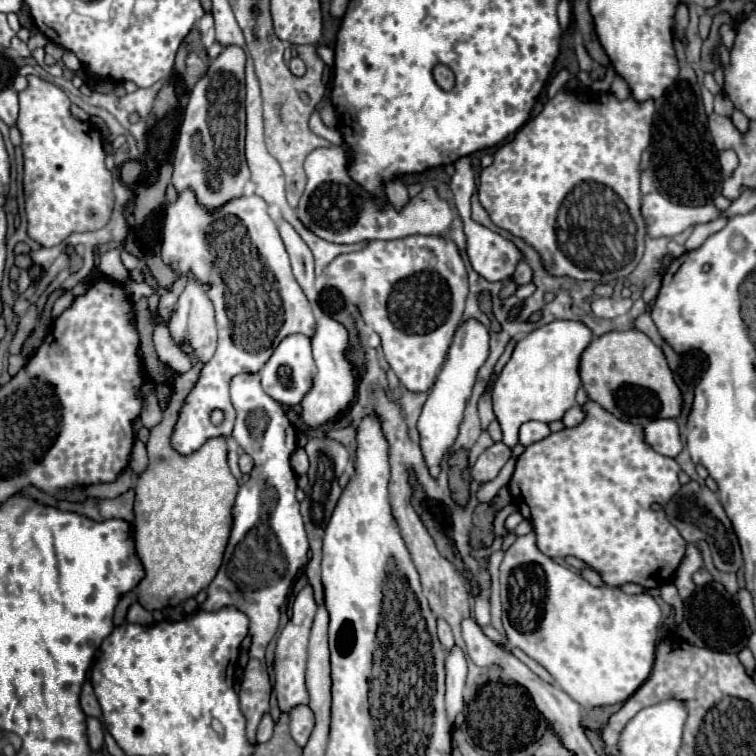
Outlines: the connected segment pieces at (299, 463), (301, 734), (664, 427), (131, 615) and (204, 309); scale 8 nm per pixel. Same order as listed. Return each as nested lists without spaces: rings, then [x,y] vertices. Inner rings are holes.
[[[296,448],[292,454],[292,470],[296,474],[306,474],[308,472],[308,456],[302,448]]]
[[[296,706],[290,712],[290,734],[298,746],[306,746],[312,728],[314,728],[314,712],[308,706]]]
[[[654,420],[646,426],[646,442],[660,454],[676,458],[682,452],[678,424],[674,420]]]
[[[138,602],[132,604],[132,606],[128,608],[128,616],[126,616],[126,620],[128,620],[128,622],[134,622],[134,624],[152,624],[152,622],[154,622],[152,614],[146,612]]]
[[[188,272],[188,284],[176,302],[176,312],[170,320],[170,332],[178,344],[188,340],[194,346],[196,352],[194,352],[194,356],[190,356],[192,364],[208,362],[214,356],[218,336],[216,336],[216,318],[214,318],[212,300],[208,300],[208,286],[200,284],[200,280],[196,280],[190,272]]]

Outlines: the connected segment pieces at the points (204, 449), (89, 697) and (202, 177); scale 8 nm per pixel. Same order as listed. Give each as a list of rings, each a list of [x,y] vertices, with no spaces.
[[[198,364],[190,372],[172,380],[174,396],[168,410],[164,410],[162,424],[150,430],[150,440],[146,444],[146,448],[150,446],[148,470],[136,482],[136,554],[146,574],[124,600],[132,604],[136,598],[146,610],[176,606],[204,590],[222,564],[232,530],[232,506],[238,494],[238,482],[228,468],[226,440],[222,436],[208,440],[208,444],[202,444],[192,456],[180,456],[170,446],[180,404],[184,404],[184,396],[188,396],[192,384],[196,384],[202,366],[204,364]]]
[[[90,680],[84,682],[84,688],[82,688],[82,696],[80,696],[80,704],[82,704],[82,710],[86,712],[86,716],[96,716],[102,720],[102,712],[100,712],[100,704],[94,696],[94,690],[92,690],[92,684]]]
[[[226,46],[194,86],[180,128],[172,184],[178,192],[184,192],[186,188],[192,190],[196,200],[210,212],[228,204],[228,200],[242,196],[244,186],[250,180],[244,158],[244,64],[244,50],[240,46]]]

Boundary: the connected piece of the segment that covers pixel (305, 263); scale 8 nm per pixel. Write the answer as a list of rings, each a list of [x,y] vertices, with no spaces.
[[[282,222],[278,230],[280,230],[282,242],[284,242],[284,246],[290,254],[292,270],[294,270],[294,276],[296,276],[298,284],[302,286],[306,298],[312,304],[316,304],[318,292],[316,292],[316,286],[314,286],[314,258],[312,258],[310,248],[304,244],[304,240],[296,234],[296,230],[288,222]]]

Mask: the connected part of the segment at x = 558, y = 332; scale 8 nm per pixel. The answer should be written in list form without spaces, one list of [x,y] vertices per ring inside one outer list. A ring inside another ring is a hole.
[[[554,320],[516,344],[512,358],[502,368],[492,390],[494,412],[504,432],[502,442],[508,448],[518,444],[518,428],[522,422],[540,420],[548,424],[560,420],[568,408],[576,406],[576,390],[582,384],[580,356],[592,338],[594,332],[578,320]]]

